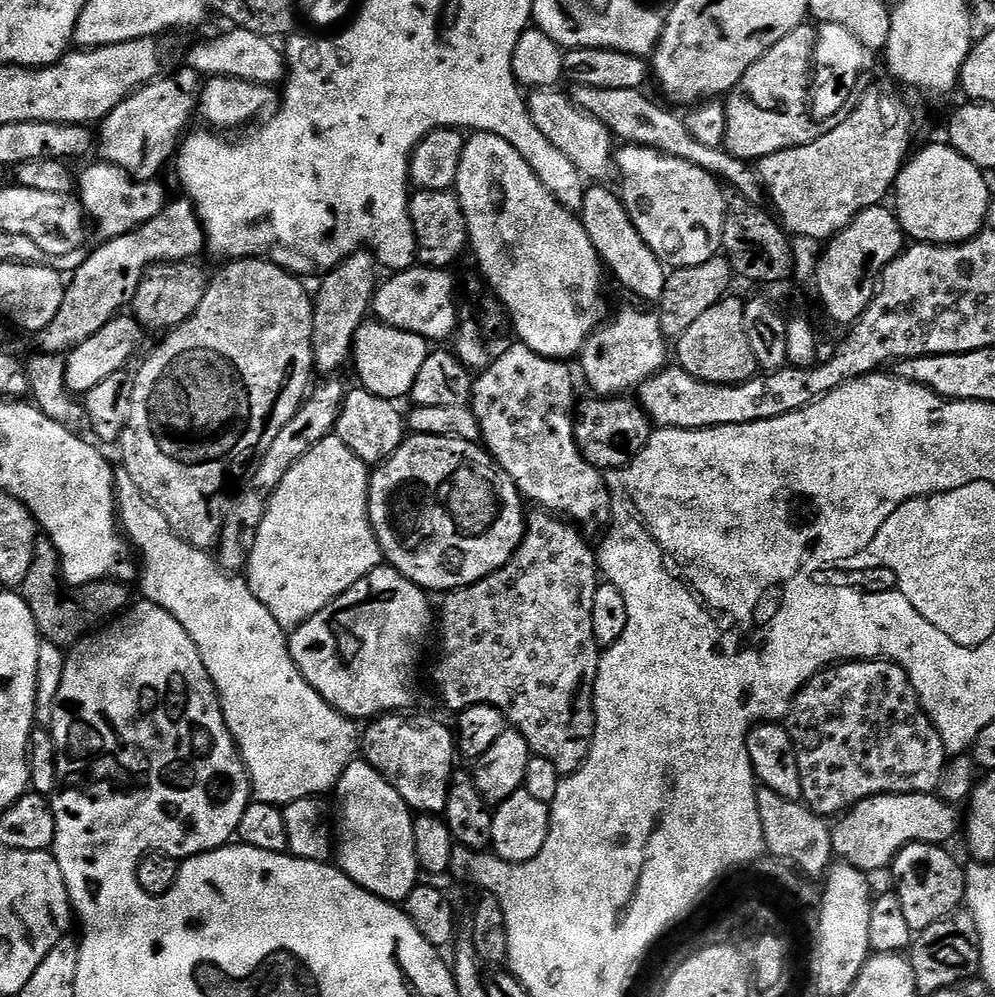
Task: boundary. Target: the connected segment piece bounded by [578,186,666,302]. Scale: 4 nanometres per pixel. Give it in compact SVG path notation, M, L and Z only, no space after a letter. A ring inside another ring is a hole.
M592 186L585 191L584 201L578 213L581 222L584 223L586 234L590 234L590 242L598 250L600 259L604 261L605 269L609 273L616 275L616 280L624 288L629 288L636 296L641 296L644 300L659 301L664 289L664 277L666 275L665 265L642 242L642 234L634 230L634 222L624 209L619 195L604 186Z

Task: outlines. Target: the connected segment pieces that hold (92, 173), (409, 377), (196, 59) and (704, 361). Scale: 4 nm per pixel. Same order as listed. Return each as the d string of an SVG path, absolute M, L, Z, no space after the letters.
M95 162L78 176L78 199L84 215L96 227L101 241L113 240L122 234L130 234L154 218L166 203L164 188L156 180L133 180L126 170L117 164Z
M372 318L360 325L352 343L351 363L356 364L356 372L360 375L359 383L368 392L378 394L393 402L407 397L414 386L414 378L418 378L418 370L422 370L422 362L426 362L430 351L429 341L413 332L403 332L391 328L389 324L381 324Z
M235 26L227 29L229 32L225 36L216 36L213 40L200 40L188 52L187 67L193 68L199 72L201 77L225 76L226 78L238 78L242 82L250 82L251 84L266 84L276 86L285 79L286 61L283 51L278 47L275 39L263 36L262 34L254 34L254 30L246 30Z
M729 294L710 306L710 310L701 314L690 325L690 330L675 341L674 356L680 359L677 360L679 367L686 369L694 378L715 384L745 384L757 375L758 365L746 338L743 313L744 300L736 294Z

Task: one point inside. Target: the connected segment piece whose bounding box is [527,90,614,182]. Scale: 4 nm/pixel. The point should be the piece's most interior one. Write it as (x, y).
(588, 143)

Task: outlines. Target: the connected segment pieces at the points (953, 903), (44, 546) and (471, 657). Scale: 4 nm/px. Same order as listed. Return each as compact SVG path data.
M908 844L903 850L898 853L895 858L893 858L890 865L890 873L892 872L892 880L894 883L894 891L898 894L898 898L900 899L900 905L902 906L902 914L906 914L906 922L910 926L910 930L913 934L917 932L921 932L922 930L926 930L926 926L934 926L934 922L942 922L942 918L946 918L947 916L951 916L952 913L961 911L963 902L966 900L966 892L964 896L964 872L960 869L960 864L955 860L954 857L948 853L949 849L947 847L938 845L938 844Z
M40 534L36 538L34 562L30 562L30 574L26 574L22 595L26 606L30 606L30 614L34 614L36 629L40 631L41 637L47 643L68 650L129 607L130 599L124 588L127 587L123 583L112 578L96 580L77 588L65 584L60 570L60 556L47 536Z
M532 510L527 513L524 537L518 546L518 550L494 574L482 578L465 588L454 588L443 597L444 605L438 608L438 636L440 632L440 661L436 664L436 669L432 672L432 680L436 683L436 688L440 691L440 700L452 711L452 714L459 714L470 706L479 704L489 704L498 710L508 720L509 725L515 731L526 738L526 746L532 756L546 758L558 770L561 777L569 776L578 771L586 762L590 754L590 746L594 738L596 729L596 711L592 708L592 695L596 689L596 679L598 678L598 666L602 650L594 638L594 622L591 613L594 606L594 590L598 583L598 556L590 545L584 541L585 533L577 525L564 518L557 518L553 513L543 510Z

